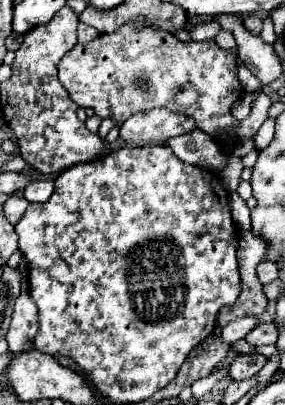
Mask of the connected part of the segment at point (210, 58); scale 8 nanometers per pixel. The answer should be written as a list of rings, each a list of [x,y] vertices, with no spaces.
[[[142,17],[116,33],[98,35],[96,41],[76,45],[62,57],[58,79],[74,103],[90,107],[98,117],[110,117],[118,125],[130,115],[154,107],[168,107],[194,117],[198,129],[210,135],[238,123],[230,115],[232,105],[242,95],[236,55],[220,49],[216,41],[182,43],[172,33],[144,27]]]

